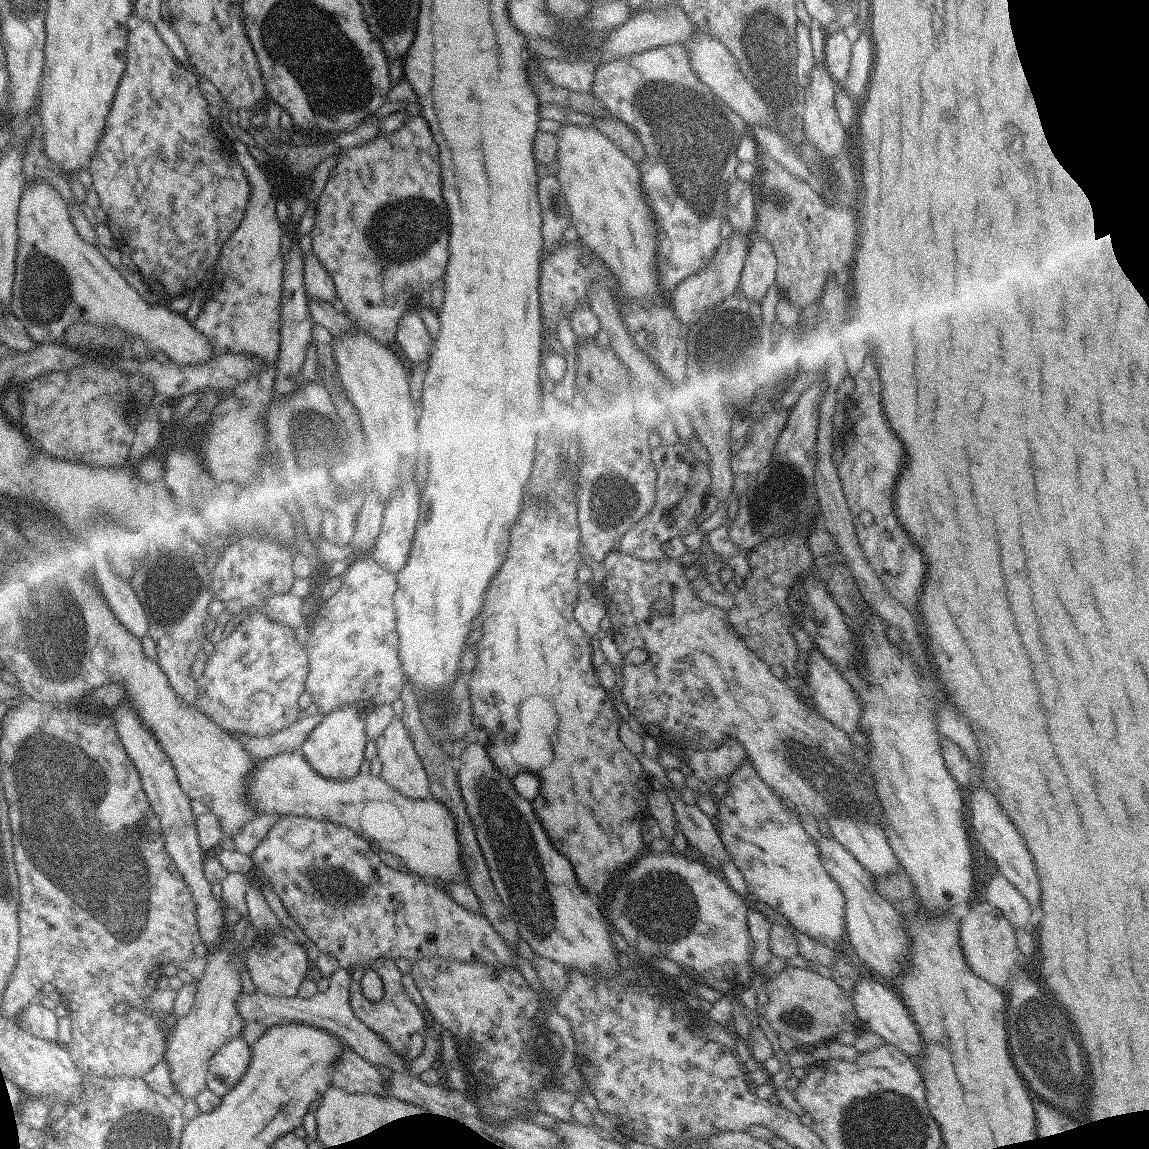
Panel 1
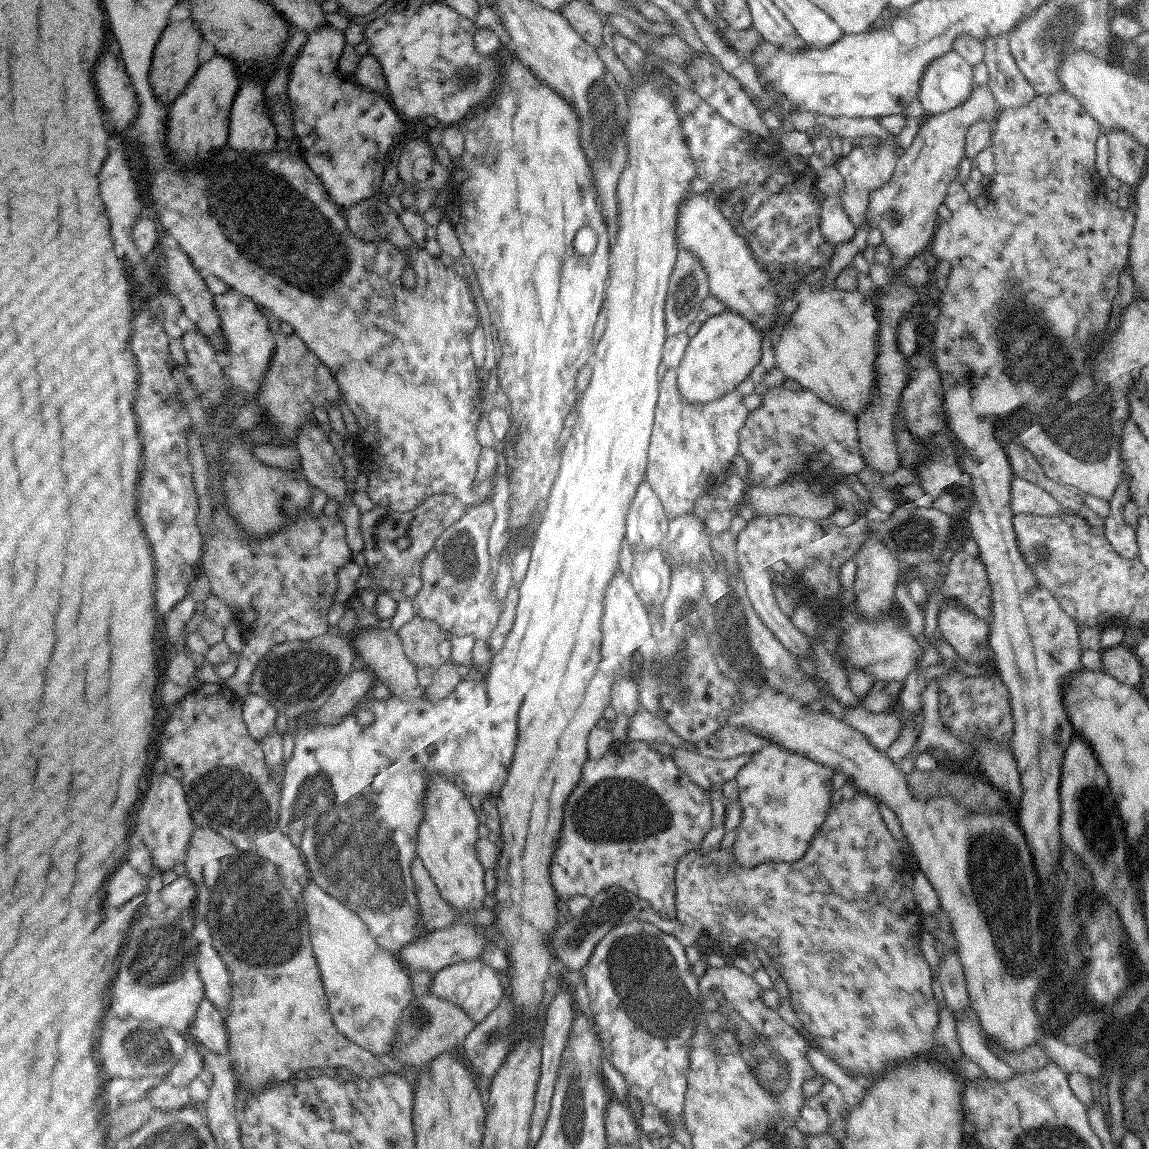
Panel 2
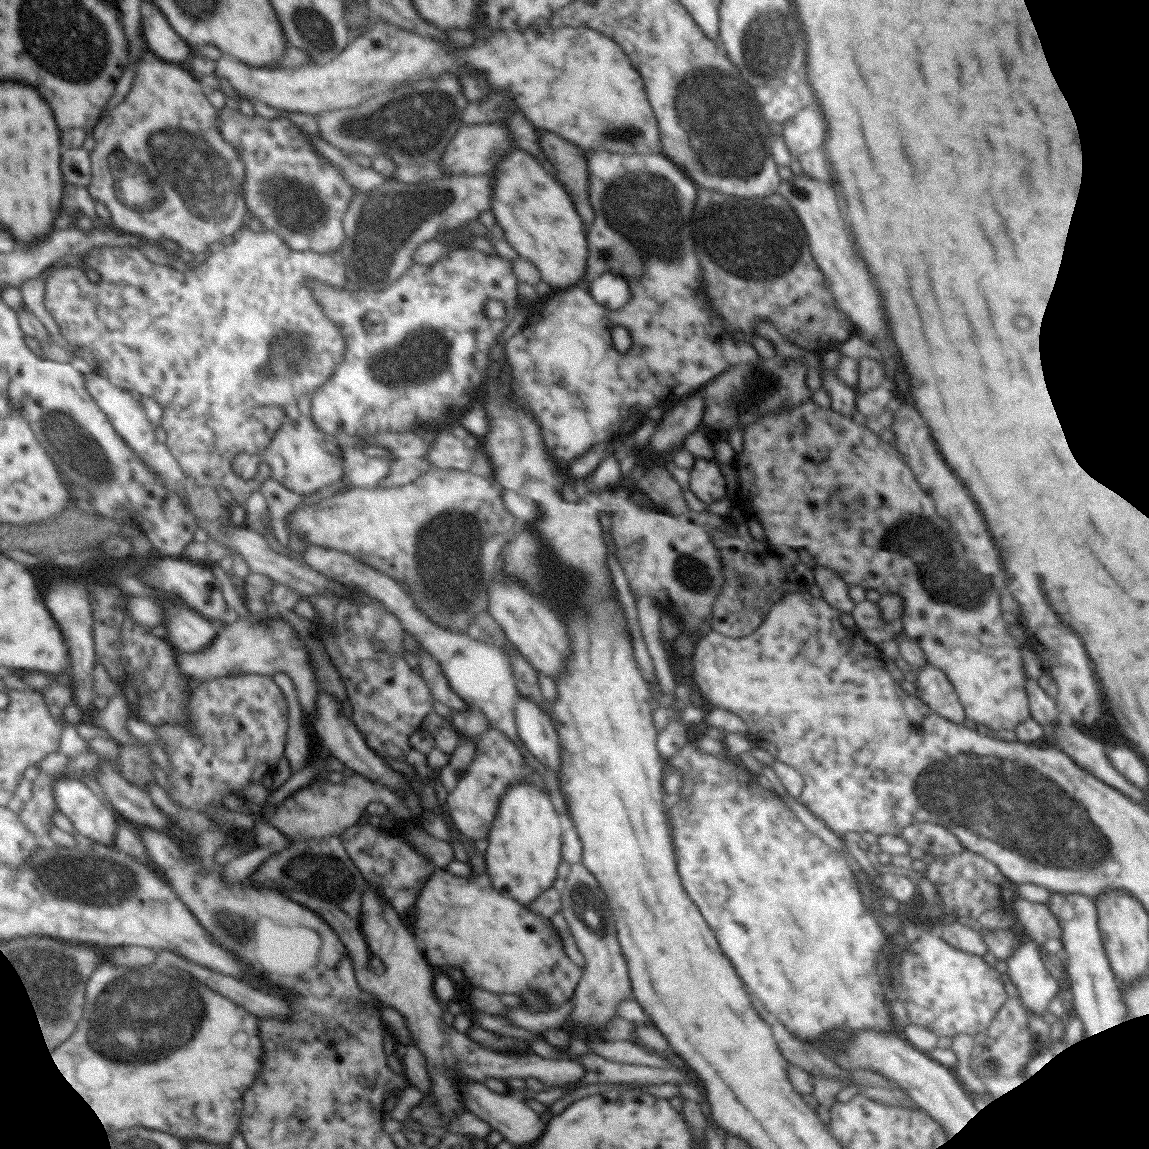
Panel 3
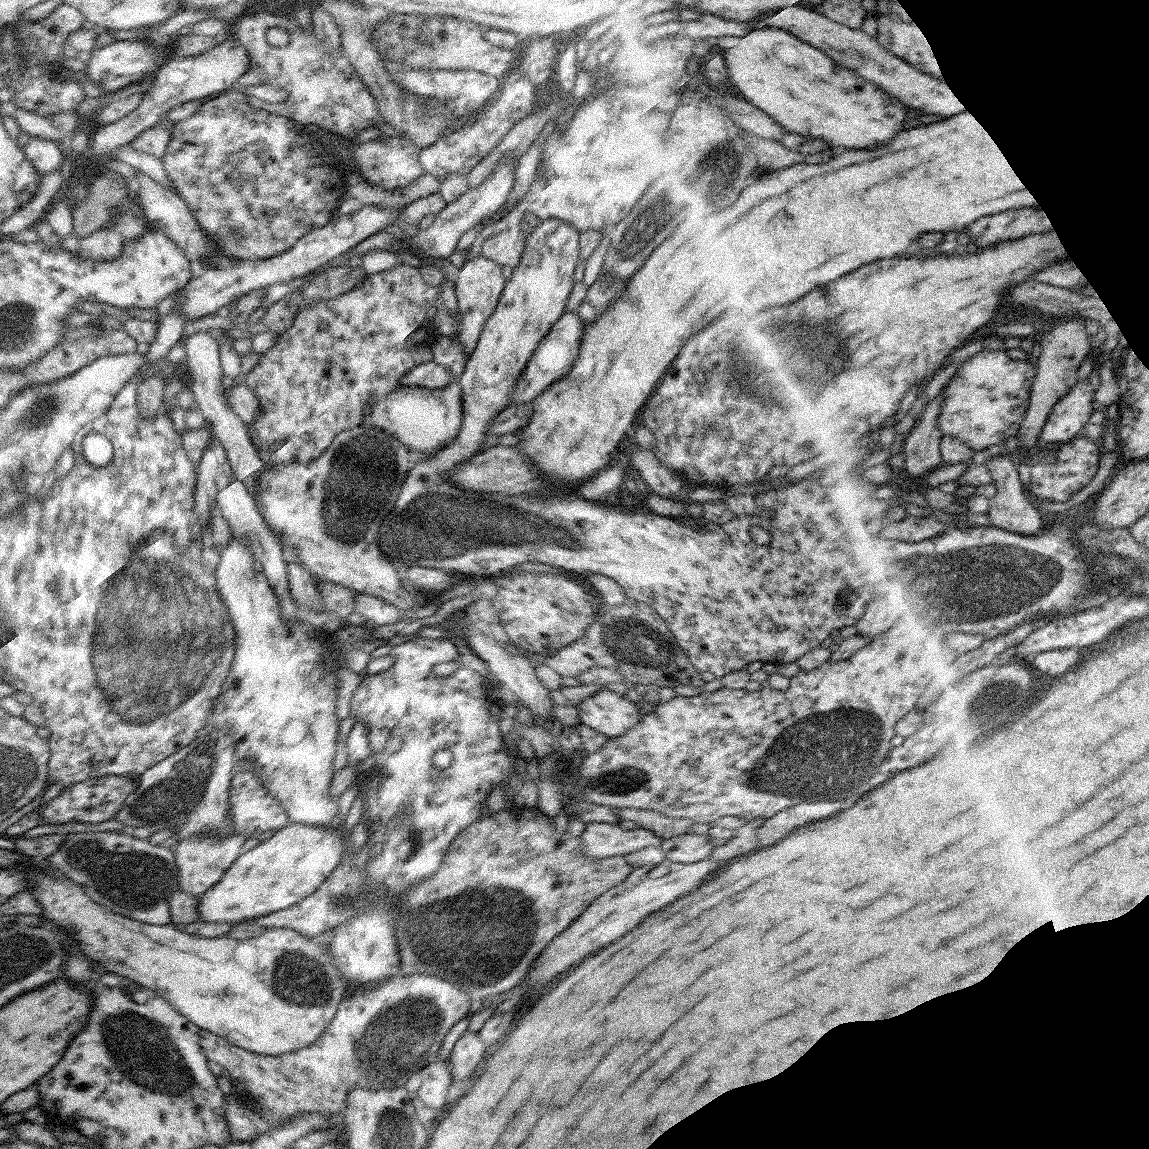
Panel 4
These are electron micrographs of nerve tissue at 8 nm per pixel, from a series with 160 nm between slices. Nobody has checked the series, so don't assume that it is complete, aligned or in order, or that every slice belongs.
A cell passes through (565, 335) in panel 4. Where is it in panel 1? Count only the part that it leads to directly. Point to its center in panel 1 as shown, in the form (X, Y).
(392, 545)

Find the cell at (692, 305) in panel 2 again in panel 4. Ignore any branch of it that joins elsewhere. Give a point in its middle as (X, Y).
(706, 161)

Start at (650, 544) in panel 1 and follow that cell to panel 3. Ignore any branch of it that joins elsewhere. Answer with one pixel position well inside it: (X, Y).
(761, 567)

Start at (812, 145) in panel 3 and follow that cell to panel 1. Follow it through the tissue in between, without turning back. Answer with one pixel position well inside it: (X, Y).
(860, 59)

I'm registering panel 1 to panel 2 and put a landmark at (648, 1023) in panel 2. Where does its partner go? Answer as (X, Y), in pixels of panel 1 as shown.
(313, 19)

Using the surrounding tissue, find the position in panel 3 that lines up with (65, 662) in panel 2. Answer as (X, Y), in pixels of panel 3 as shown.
(968, 307)

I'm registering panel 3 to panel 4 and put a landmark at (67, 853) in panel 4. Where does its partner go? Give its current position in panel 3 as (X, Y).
(323, 132)

